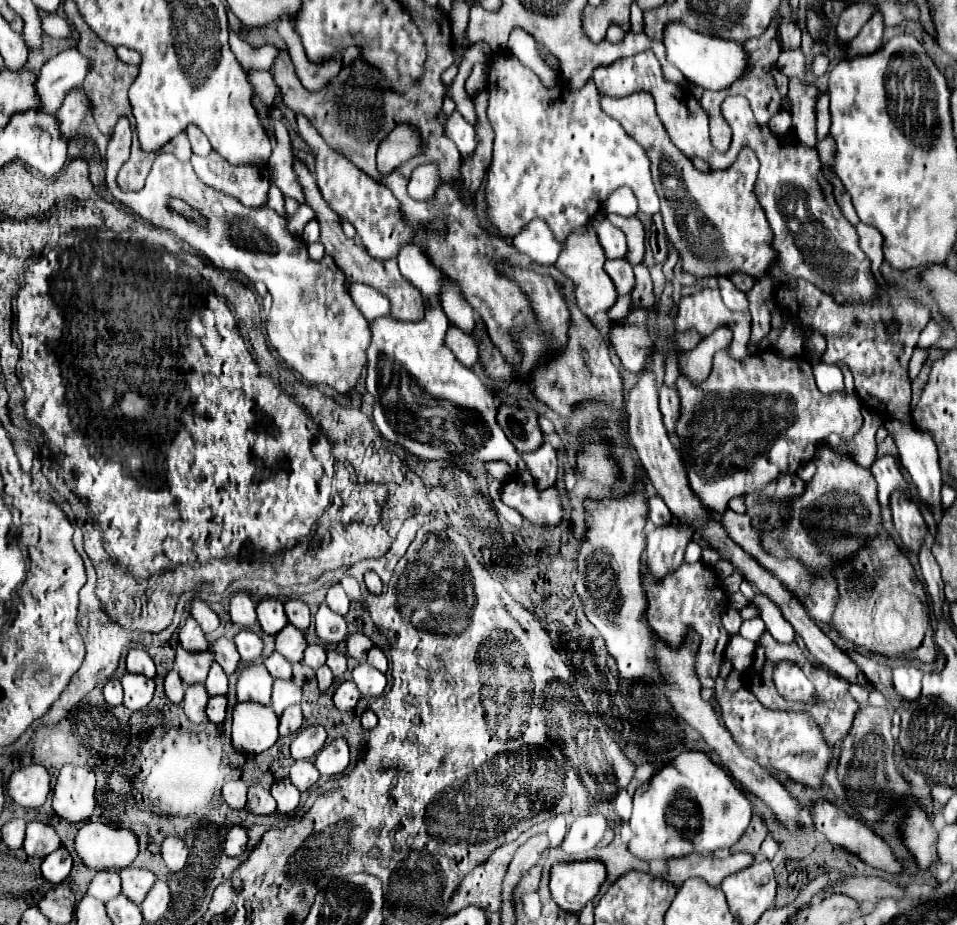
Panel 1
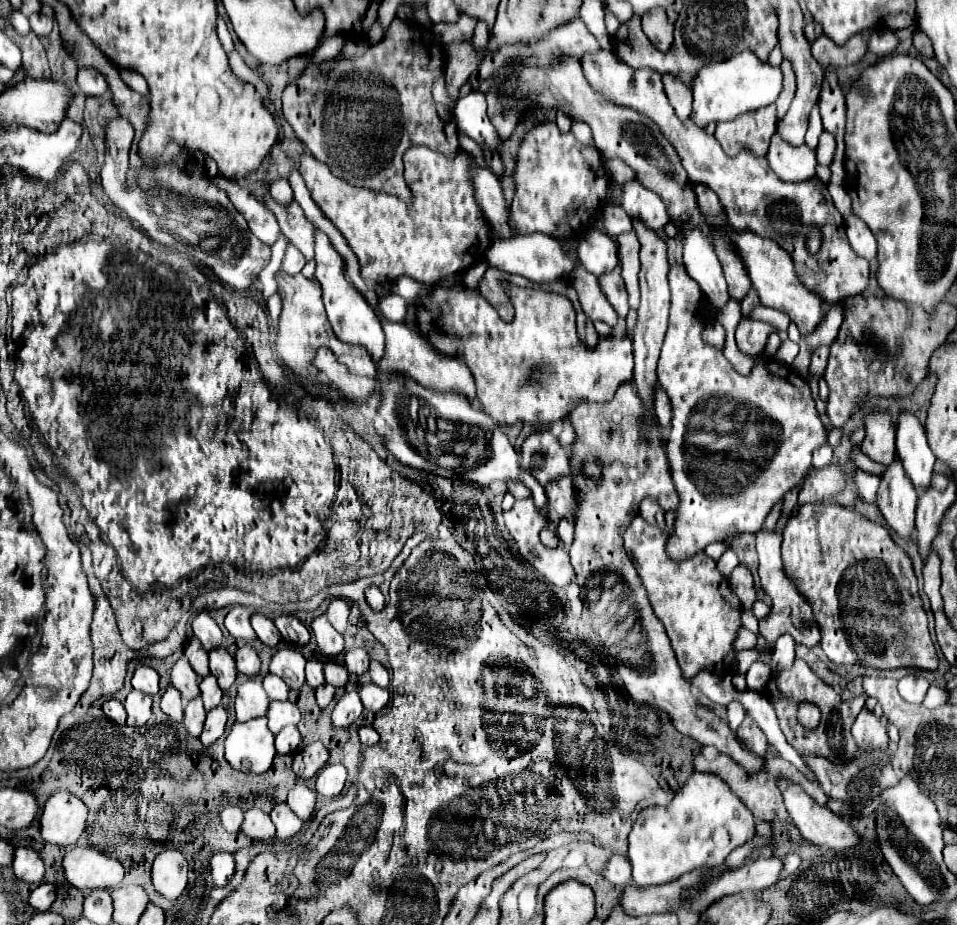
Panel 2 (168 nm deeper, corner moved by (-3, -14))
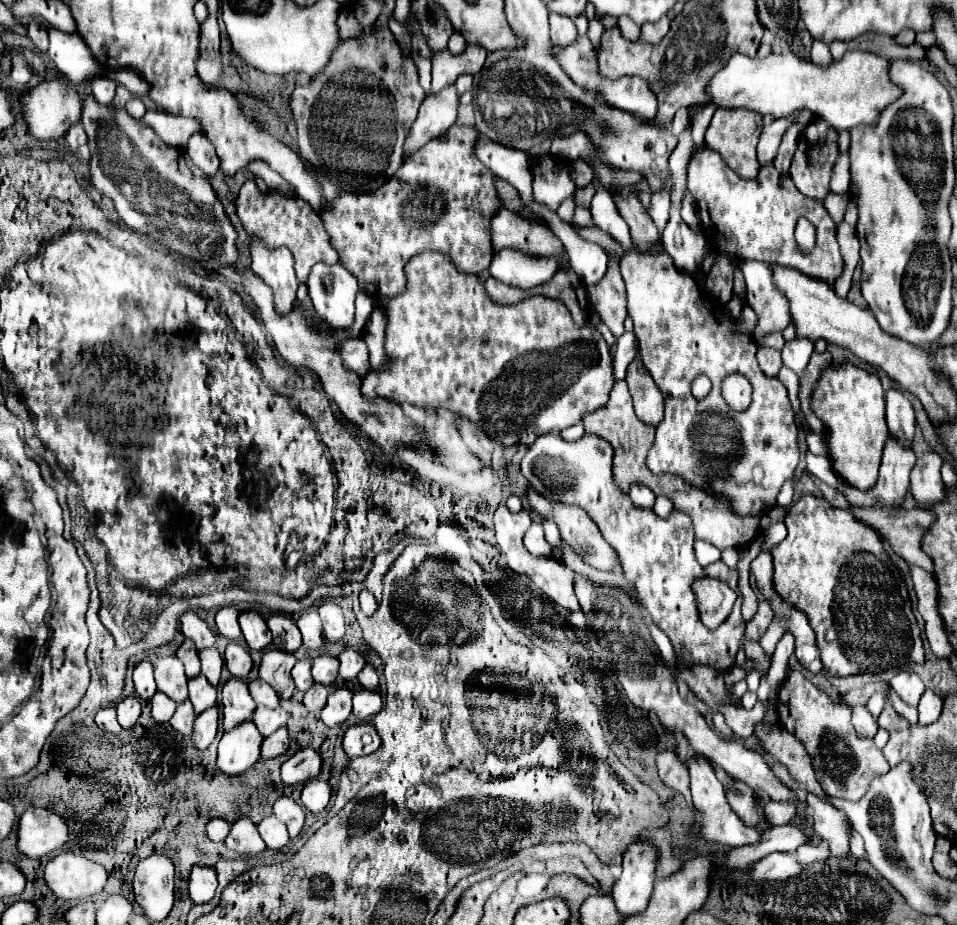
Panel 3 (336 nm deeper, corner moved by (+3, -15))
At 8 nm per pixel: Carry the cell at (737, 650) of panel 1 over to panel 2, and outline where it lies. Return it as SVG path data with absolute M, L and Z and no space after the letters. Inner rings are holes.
M755 662L751 664L751 668L747 670L747 686L751 690L763 690L767 686L771 678L771 668L767 664L761 664L761 662Z

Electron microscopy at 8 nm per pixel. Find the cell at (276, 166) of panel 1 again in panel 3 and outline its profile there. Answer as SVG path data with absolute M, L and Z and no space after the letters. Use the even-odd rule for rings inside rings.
M317 263L307 279L307 287L309 287L309 297L313 301L315 311L319 313L321 319L327 319L327 323L331 323L331 327L349 327L353 313L355 313L355 295L359 291L355 277L341 265L325 265L325 263Z

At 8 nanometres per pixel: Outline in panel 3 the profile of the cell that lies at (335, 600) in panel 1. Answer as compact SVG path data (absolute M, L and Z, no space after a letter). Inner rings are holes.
M325 601L323 605L319 605L319 615L323 621L323 635L329 643L335 643L339 639L343 639L345 635L345 619L343 619L343 611L335 601Z

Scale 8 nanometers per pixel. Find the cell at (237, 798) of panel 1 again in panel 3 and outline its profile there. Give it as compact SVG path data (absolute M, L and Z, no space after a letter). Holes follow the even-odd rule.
M211 819L207 823L207 837L211 841L223 841L229 835L229 829L231 829L231 825L227 821L223 821L223 819Z

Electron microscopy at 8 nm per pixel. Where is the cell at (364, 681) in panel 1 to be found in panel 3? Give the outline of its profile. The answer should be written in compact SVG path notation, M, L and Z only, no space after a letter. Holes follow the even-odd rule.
M357 691L353 695L353 715L357 719L367 719L379 713L381 695L377 691Z

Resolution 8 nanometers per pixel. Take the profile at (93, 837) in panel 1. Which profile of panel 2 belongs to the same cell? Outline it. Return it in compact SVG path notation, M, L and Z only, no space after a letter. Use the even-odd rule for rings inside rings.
M71 848L63 858L67 882L75 888L115 888L125 878L125 866L95 848Z

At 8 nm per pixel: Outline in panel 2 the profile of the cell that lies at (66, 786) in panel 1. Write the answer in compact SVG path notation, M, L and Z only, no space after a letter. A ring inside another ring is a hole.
M55 792L41 814L41 836L55 846L73 846L85 832L89 808L69 792Z

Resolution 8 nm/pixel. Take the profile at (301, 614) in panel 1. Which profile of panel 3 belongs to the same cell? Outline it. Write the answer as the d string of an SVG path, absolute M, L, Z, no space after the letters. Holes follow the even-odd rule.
M273 613L267 619L269 631L273 635L273 647L275 649L283 649L283 651L297 651L301 647L301 639L299 639L299 629L295 627L293 619L287 617L285 613Z

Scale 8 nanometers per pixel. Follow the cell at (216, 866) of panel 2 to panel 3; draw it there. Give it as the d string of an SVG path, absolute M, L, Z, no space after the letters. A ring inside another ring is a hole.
M195 867L189 875L189 899L191 903L209 903L217 889L217 875L213 867Z

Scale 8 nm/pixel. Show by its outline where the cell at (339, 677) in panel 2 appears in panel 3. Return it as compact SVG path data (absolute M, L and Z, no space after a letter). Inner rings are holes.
M319 655L313 659L313 679L315 683L321 685L331 685L337 681L337 669L339 669L339 659L331 657L331 655Z

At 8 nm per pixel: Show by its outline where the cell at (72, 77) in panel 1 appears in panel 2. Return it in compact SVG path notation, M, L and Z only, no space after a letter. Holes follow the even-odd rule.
M79 68L77 86L85 96L101 96L107 90L107 82L95 68Z

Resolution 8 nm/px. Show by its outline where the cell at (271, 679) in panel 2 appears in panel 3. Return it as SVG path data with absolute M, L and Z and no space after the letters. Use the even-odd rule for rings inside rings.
M263 679L249 681L249 693L257 705L265 705L265 707L277 707L279 705L279 697L277 697L275 689L271 689L269 683L265 683Z

